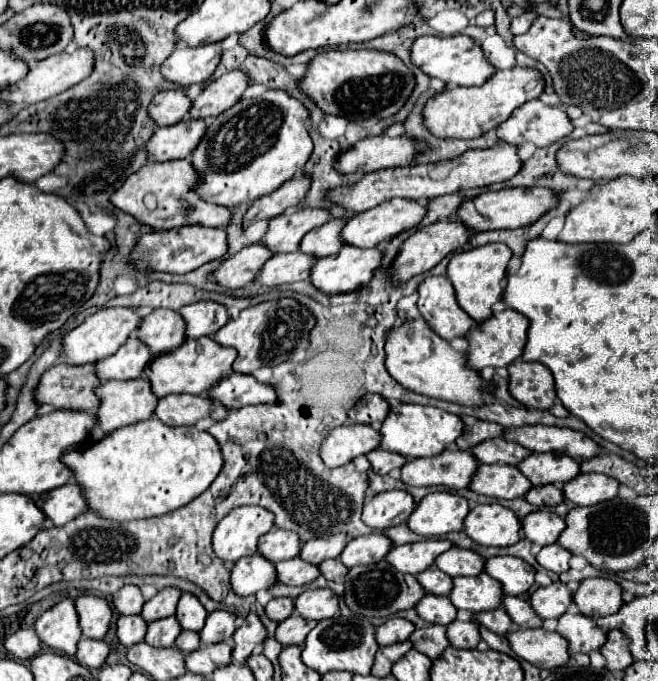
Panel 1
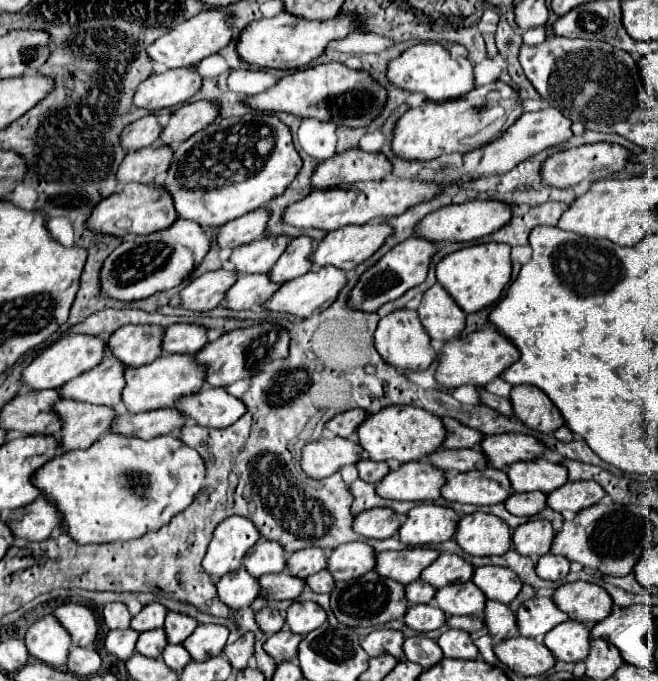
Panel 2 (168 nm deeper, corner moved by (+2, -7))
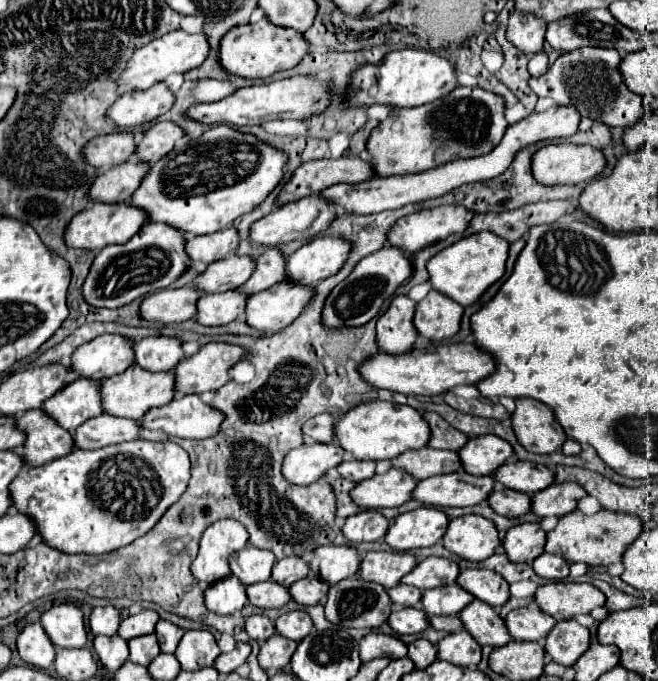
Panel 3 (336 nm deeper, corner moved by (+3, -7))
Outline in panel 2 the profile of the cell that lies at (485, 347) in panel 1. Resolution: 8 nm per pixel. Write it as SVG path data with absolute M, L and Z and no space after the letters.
M489 326L485 330L471 332L463 338L453 338L445 342L435 378L445 386L445 388L457 388L463 384L479 384L487 386L495 378L499 378L499 372L505 372L511 364L519 360L519 350L515 344L511 344L495 326Z

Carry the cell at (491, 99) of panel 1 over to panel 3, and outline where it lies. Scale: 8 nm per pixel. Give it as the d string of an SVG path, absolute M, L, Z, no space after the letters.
M454 88L448 96L442 100L422 104L416 108L400 108L392 110L384 122L380 122L368 142L366 150L370 152L372 168L376 176L402 176L402 174L416 174L430 168L436 168L440 164L446 164L456 158L474 158L488 154L504 136L504 130L508 128L504 120L504 100L492 92L486 92L482 88Z

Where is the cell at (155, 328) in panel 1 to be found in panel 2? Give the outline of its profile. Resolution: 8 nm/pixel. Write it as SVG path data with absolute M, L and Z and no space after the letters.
M141 324L141 326L123 326L119 330L115 330L111 334L111 340L107 342L107 348L121 360L125 362L127 366L143 366L147 362L153 362L155 358L161 356L161 348L159 344L163 344L163 332L165 328L163 326L157 326L157 324Z

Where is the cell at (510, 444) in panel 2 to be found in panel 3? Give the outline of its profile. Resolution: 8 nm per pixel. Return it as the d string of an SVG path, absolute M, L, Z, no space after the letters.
M498 436L470 438L458 452L462 468L474 476L488 476L512 456L512 446Z

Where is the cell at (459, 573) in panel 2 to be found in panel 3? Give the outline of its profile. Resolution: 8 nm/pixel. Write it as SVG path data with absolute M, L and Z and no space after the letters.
M430 556L422 562L418 562L414 566L412 572L406 574L406 578L402 578L402 584L414 586L414 588L436 588L436 586L418 586L418 584L454 584L456 578L460 574L460 568L456 562L448 560L448 558L436 558Z

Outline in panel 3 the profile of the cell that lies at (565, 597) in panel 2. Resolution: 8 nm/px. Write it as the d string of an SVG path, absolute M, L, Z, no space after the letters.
M548 582L538 586L534 604L554 620L570 620L578 614L588 614L596 606L604 606L604 594L592 584Z

